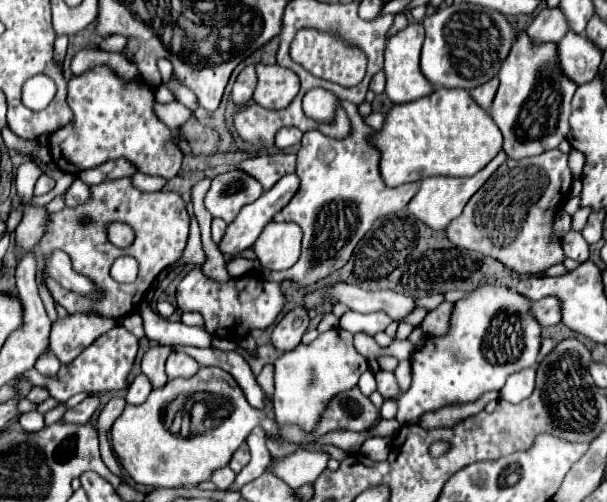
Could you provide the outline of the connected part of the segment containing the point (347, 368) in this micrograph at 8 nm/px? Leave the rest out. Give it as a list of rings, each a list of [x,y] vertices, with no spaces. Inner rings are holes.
[[[341,327],[321,333],[313,343],[299,345],[297,349],[283,353],[275,363],[275,421],[279,425],[297,425],[311,433],[325,413],[329,401],[343,391],[357,385],[361,373],[369,369],[367,359],[353,347],[353,335]]]

